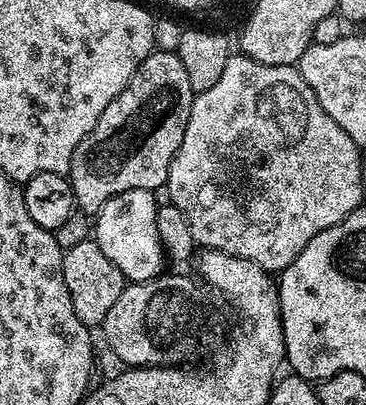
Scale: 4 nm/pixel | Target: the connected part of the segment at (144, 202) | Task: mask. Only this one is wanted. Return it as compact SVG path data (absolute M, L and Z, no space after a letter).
M132 188L111 198L95 216L95 239L103 254L119 266L126 281L138 284L162 275L163 249L157 233L157 202L148 188Z

